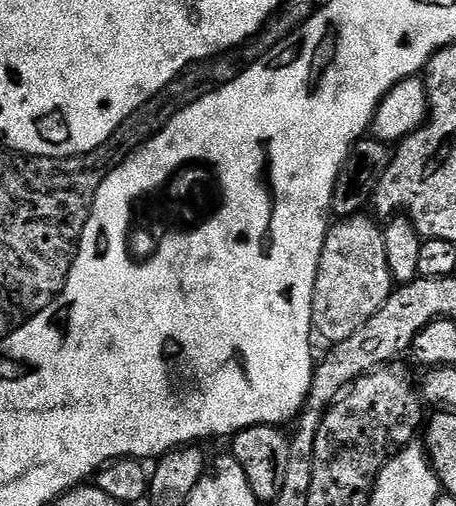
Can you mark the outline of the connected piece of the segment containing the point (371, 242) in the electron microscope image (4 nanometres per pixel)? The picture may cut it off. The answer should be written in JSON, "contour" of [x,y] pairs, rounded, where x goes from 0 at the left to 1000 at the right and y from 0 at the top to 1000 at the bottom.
{"contour":[[[789,421],[732,439],[708,480],[695,555],[689,557],[682,636],[689,656],[726,682],[783,658],[827,611],[840,607],[866,567],[846,514],[838,451],[820,431],[800,427]]]}

